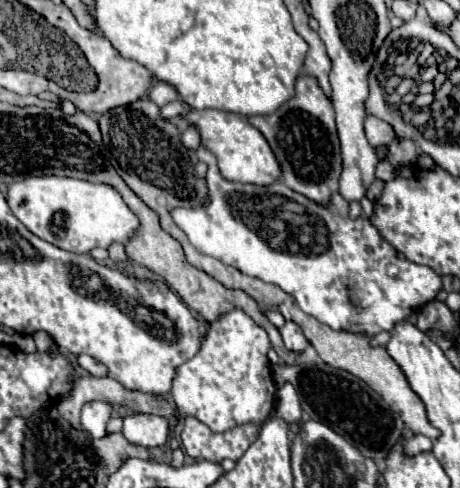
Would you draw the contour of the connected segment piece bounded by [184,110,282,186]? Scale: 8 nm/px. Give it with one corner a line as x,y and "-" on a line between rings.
186,110
184,116
188,118
190,124
198,126
202,134
202,144
216,154
218,168
226,180
268,186
282,178
280,164
272,148
264,140
262,132
252,124
248,124
246,118
236,116
234,112
216,112
216,110

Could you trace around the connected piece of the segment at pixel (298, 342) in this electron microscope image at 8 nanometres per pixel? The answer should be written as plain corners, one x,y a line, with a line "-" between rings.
286,322
280,328
280,334
284,338
284,346
294,354
304,354
304,350
310,346
308,338
304,336
304,332
294,322

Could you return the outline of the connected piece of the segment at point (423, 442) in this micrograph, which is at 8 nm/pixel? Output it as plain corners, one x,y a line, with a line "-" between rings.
414,436
414,438
410,438
410,440
404,444
404,450
406,450
408,454
416,454
416,452
430,450
432,444
434,444
434,440
428,438
428,436

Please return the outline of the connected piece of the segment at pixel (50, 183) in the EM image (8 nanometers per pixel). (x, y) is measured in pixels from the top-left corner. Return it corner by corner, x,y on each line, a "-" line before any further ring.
28,176
28,180
16,182
8,186
6,202
12,210
12,214
36,236
42,240
48,240
50,244
56,244
58,248
64,248
68,252
88,254
92,248
108,248
112,242
128,242
128,238
138,228
138,218
132,214
132,210
124,204
122,196
106,184
92,184
86,180
76,178
60,178
60,176

